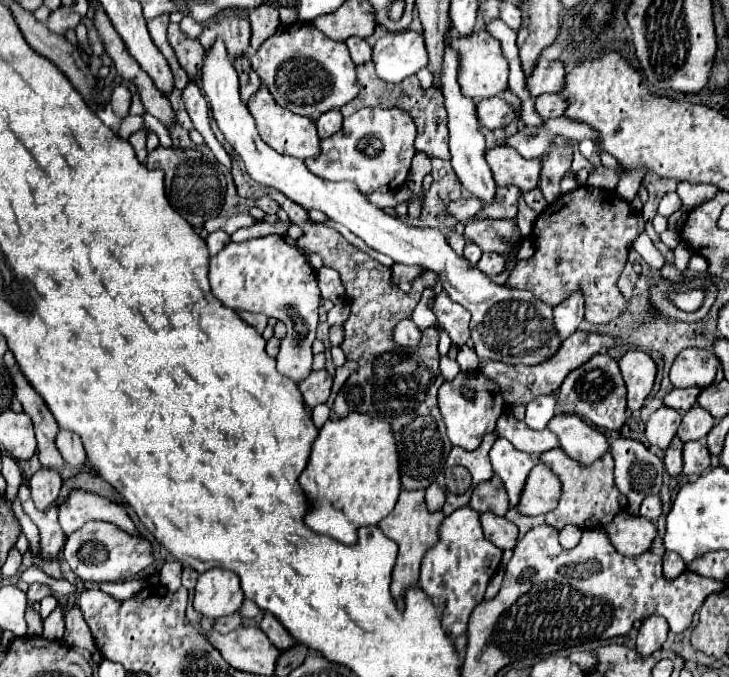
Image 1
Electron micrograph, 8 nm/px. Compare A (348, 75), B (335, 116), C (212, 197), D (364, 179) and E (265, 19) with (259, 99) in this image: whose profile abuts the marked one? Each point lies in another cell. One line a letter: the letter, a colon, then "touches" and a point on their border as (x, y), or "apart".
A: touches (285, 107)
B: touches (316, 130)
C: apart
D: touches (315, 155)
E: apart

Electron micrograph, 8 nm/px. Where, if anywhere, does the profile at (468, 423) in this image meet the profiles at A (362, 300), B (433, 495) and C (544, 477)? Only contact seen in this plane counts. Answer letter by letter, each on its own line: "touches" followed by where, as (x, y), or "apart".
A: touches (442, 418)
B: apart
C: apart

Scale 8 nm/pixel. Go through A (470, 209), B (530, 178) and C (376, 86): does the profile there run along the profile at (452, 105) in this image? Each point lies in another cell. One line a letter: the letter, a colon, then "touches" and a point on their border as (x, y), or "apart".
A: touches (478, 199)
B: touches (490, 169)
C: touches (447, 123)

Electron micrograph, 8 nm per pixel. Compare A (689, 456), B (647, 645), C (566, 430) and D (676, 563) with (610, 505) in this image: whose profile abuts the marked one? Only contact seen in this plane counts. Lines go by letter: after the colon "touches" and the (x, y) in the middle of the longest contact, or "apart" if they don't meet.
A: apart
B: apart
C: touches (577, 461)
D: apart

